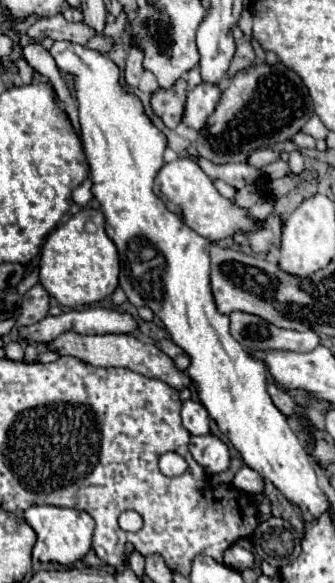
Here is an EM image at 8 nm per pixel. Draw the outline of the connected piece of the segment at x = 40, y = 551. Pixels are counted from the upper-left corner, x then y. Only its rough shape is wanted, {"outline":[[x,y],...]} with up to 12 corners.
{"outline":[[35,505],[33,557],[73,565],[91,549],[95,521],[77,509]]}

